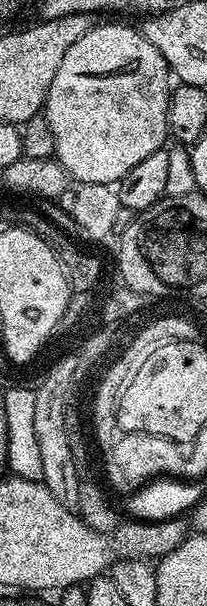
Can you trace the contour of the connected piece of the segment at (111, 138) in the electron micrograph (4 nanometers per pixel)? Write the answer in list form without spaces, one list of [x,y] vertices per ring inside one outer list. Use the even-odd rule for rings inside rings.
[[[113,20],[106,22],[109,22],[106,26],[94,25],[93,29],[83,36],[79,36],[79,40],[75,40],[75,44],[71,44],[71,48],[67,48],[67,56],[63,56],[63,64],[59,64],[59,68],[55,72],[55,80],[51,84],[43,107],[43,117],[47,120],[47,124],[51,126],[51,132],[53,133],[53,152],[56,161],[61,163],[61,167],[69,173],[70,179],[77,184],[86,182],[91,184],[120,183],[121,178],[127,176],[127,172],[131,172],[131,168],[135,168],[135,164],[139,164],[139,160],[144,160],[146,156],[151,156],[151,152],[162,149],[166,145],[165,138],[167,142],[167,135],[169,134],[169,121],[167,120],[171,93],[171,85],[169,86],[171,71],[169,66],[155,48],[155,44],[148,42],[141,35],[140,29],[136,25],[124,26],[123,23]]]

